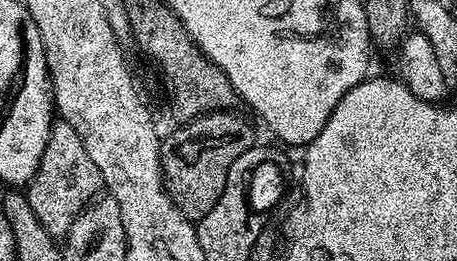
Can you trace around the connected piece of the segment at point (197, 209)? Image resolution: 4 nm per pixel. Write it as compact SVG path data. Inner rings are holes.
M165 135L163 140L166 146L160 146L160 172L164 176L164 186L168 196L178 206L185 217L193 222L198 222L206 213L214 208L214 204L221 197L225 189L226 174L230 174L230 166L242 158L241 152L232 152L232 144L220 140L204 140L196 144L200 148L190 148L190 144L170 146L172 140Z

